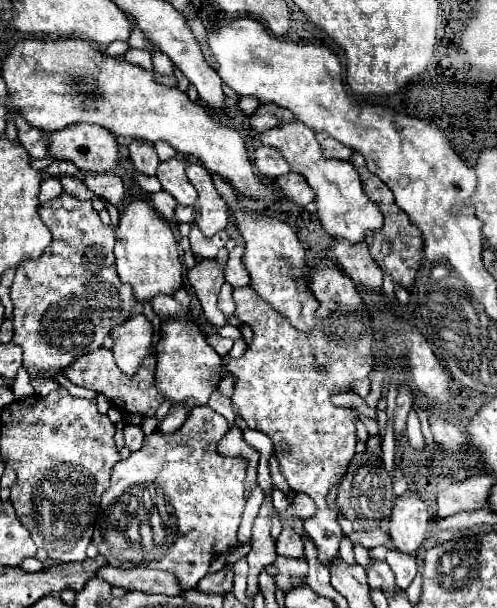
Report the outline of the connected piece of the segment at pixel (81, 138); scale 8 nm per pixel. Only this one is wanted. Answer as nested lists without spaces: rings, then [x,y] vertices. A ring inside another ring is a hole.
[[[76,123],[74,129],[62,129],[62,131],[48,133],[48,139],[50,139],[50,155],[54,159],[72,161],[76,167],[80,167],[86,173],[110,173],[112,169],[116,169],[120,161],[118,139],[112,135],[112,131],[98,127],[98,125]]]

